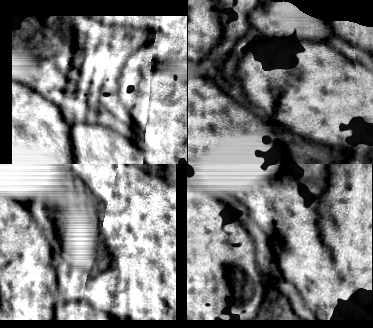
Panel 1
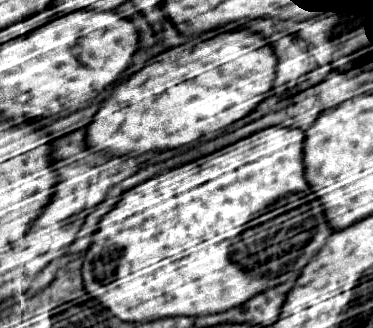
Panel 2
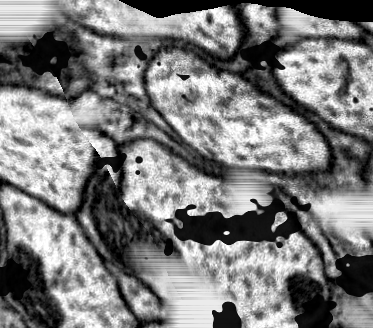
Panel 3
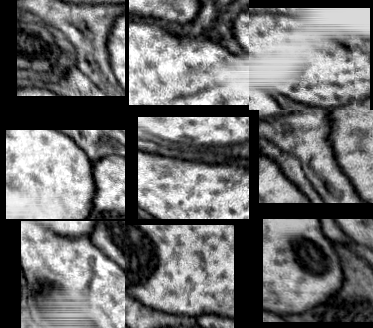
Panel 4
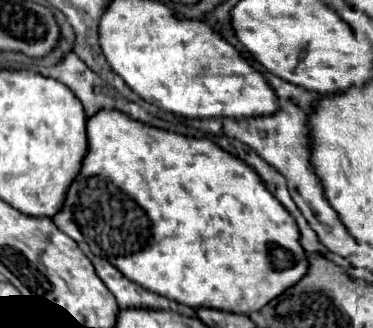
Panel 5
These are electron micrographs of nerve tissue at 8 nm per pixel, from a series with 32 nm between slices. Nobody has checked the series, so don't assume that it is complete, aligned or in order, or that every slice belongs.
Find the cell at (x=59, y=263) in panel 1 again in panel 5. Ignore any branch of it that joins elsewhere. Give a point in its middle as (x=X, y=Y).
(x=126, y=293)

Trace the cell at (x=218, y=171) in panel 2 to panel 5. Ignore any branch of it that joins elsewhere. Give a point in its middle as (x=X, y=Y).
(x=171, y=211)

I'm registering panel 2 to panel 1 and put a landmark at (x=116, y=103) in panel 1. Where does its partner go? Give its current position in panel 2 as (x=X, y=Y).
(x=266, y=100)

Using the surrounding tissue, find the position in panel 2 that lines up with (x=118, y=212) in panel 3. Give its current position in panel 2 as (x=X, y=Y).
(x=283, y=229)

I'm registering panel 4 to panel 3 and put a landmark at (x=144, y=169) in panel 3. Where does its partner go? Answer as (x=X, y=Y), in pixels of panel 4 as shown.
(x=112, y=176)

